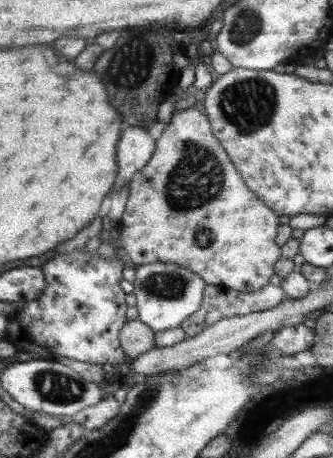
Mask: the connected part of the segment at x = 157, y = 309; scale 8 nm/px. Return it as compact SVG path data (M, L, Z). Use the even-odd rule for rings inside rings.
M152 263L134 268L136 277L132 282L137 300L138 317L155 333L178 328L181 323L201 306L205 280L200 275L177 263Z

